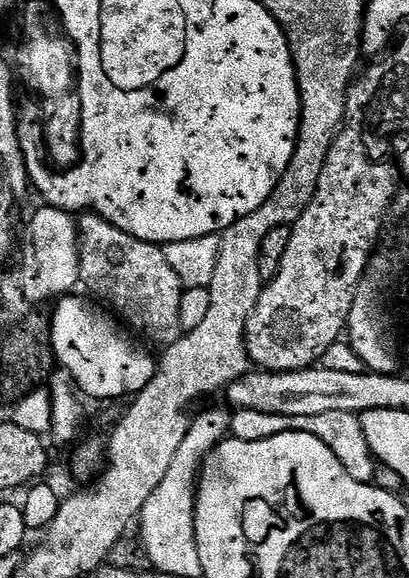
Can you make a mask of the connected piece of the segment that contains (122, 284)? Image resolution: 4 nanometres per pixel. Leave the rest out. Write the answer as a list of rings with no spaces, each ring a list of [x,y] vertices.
[[[95,214],[79,217],[78,243],[79,283],[85,284],[97,301],[107,305],[129,329],[135,330],[145,341],[153,340],[159,346],[167,346],[181,339],[184,327],[180,311],[185,287],[178,274],[174,274],[174,266],[166,262],[161,245],[134,238]]]

